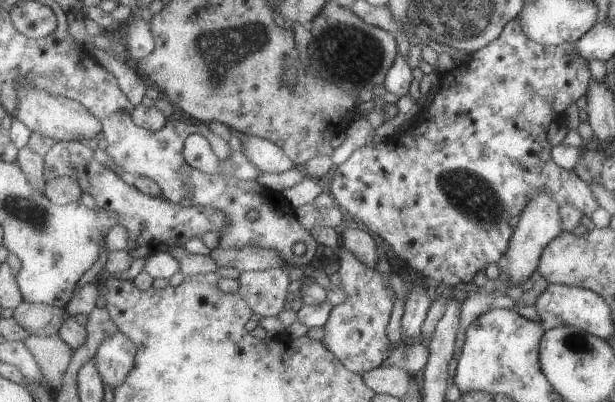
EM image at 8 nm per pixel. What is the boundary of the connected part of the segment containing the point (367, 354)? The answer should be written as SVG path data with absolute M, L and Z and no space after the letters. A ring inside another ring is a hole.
M342 244L334 248L340 260L340 280L348 296L347 300L335 306L329 322L324 326L323 343L350 371L362 376L373 369L385 365L391 357L391 339L387 335L387 325L391 321L395 291L385 283L385 277L379 269L367 267Z

